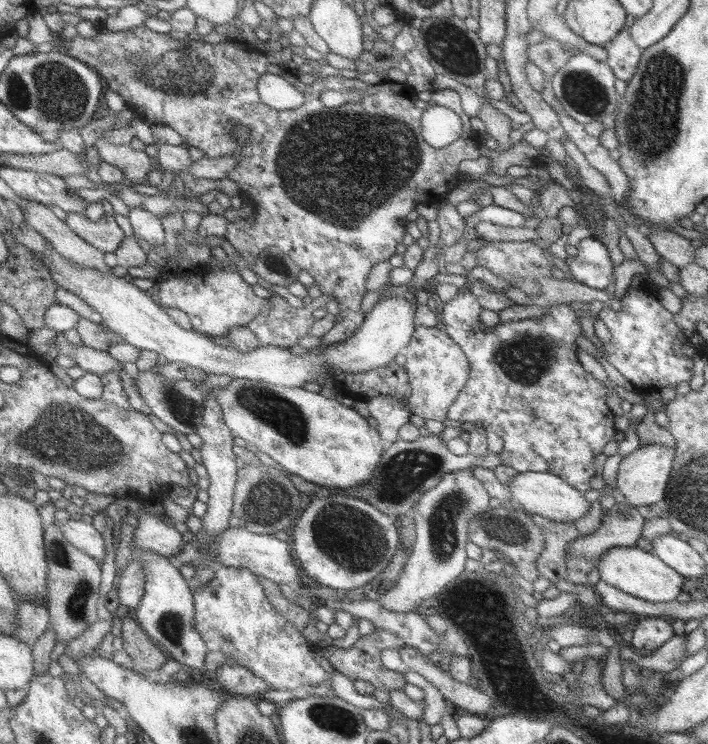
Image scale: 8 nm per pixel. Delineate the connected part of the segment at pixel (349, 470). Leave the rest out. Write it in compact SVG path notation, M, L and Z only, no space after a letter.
M245 378L233 379L226 384L227 387L212 389L212 392L222 403L226 423L235 437L257 446L260 452L270 456L278 463L278 468L286 471L294 480L304 480L310 484L314 482L330 488L354 488L364 486L374 468L381 464L384 443L380 434L352 406L344 406L335 398L326 398L302 387L286 388Z

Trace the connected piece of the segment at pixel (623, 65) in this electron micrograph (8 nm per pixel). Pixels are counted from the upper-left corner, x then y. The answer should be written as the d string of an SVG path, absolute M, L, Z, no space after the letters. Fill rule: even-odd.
M624 27L614 39L605 44L607 59L604 64L611 68L617 81L628 83L639 65L643 49L636 46L628 27Z

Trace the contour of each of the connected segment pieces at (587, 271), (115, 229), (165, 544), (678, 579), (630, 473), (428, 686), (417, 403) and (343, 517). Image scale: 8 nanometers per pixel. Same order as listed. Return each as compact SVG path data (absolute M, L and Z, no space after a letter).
M593 237L582 240L576 254L566 258L574 281L604 290L613 280L613 264L606 245Z
M70 212L66 222L84 240L107 253L115 253L128 238L124 234L124 230L120 228L120 224L116 222L116 216L109 213L105 213L95 222L86 214Z
M146 510L137 511L139 525L135 528L135 544L141 550L150 550L158 554L174 558L184 546L184 533L174 525L164 522L156 514L149 514Z
M615 546L602 554L596 568L600 581L626 594L653 603L676 601L684 588L684 576L656 557L654 553L644 551L638 546Z
M658 444L639 446L632 454L623 458L616 472L616 490L622 493L626 504L630 507L652 507L657 503L662 504L664 491L672 474L674 458L674 449Z
M407 671L404 674L408 684L414 684L414 686L418 686L424 692L424 722L429 727L434 724L440 724L442 717L448 714L445 699L441 694L437 693L435 686L421 674L414 671Z
M423 325L415 328L404 354L406 362L403 367L410 385L409 411L420 418L443 423L448 409L468 382L471 368L466 355L446 331Z
M347 496L312 500L296 522L290 545L306 577L319 586L352 592L380 575L401 546L395 519L365 501Z

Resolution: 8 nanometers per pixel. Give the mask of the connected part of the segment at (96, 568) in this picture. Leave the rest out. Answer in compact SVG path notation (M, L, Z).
M58 525L47 528L45 541L49 551L49 597L46 605L51 612L50 629L57 632L59 640L72 642L99 619L102 564L74 546Z

